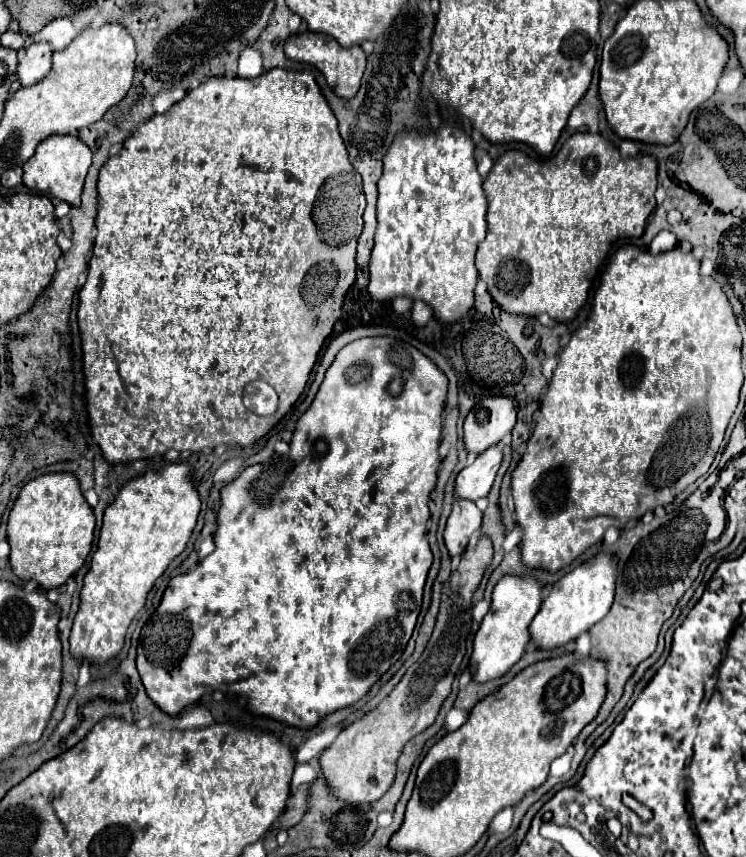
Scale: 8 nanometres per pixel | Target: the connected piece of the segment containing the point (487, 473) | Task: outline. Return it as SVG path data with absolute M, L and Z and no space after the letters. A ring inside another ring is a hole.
M498 445L480 453L472 465L464 467L458 473L454 495L468 501L478 501L486 497L494 483L500 463L502 463L502 451Z

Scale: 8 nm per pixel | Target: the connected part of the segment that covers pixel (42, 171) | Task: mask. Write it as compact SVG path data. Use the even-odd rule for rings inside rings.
M52 135L44 139L36 153L24 163L24 185L32 191L66 201L70 207L80 207L80 195L84 187L84 177L92 163L92 151L86 143L72 135Z

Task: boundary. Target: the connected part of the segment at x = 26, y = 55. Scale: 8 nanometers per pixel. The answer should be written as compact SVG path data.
M36 41L30 47L26 47L20 55L18 63L18 79L20 83L32 85L38 83L42 77L46 77L52 69L52 47L46 41Z

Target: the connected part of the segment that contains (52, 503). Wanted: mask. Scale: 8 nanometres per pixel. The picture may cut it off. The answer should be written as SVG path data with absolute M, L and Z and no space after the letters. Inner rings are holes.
M48 473L28 481L8 517L10 565L16 577L36 581L44 591L64 585L86 561L94 539L94 513L72 473Z

